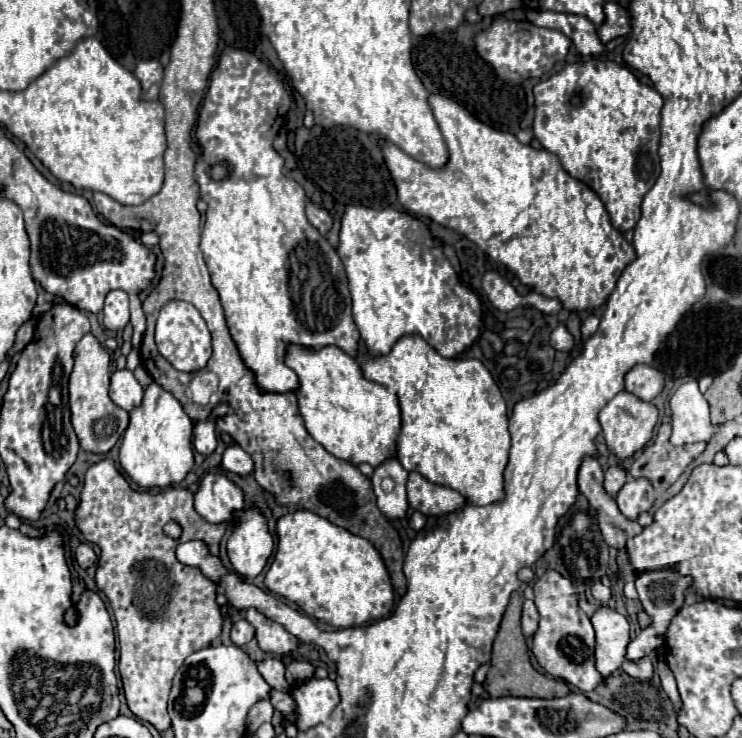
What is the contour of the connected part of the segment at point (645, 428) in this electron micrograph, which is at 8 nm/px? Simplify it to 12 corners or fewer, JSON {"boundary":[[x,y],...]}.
{"boundary":[[622,390],[602,410],[606,446],[628,458],[652,438],[658,408]]}

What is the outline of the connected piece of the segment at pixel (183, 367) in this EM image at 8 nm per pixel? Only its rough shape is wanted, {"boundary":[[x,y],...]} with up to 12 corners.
{"boundary":[[184,300],[162,306],[160,354],[180,372],[212,356],[208,326]]}

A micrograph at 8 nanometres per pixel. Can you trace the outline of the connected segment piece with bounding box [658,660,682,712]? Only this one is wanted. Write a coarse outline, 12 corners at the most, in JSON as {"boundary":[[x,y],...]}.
{"boundary":[[658,660],[658,674],[676,712],[682,710],[674,676],[664,660]]}

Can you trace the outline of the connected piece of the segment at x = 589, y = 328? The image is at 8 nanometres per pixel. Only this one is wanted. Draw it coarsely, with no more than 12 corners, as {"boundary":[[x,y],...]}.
{"boundary":[[596,314],[584,320],[582,338],[584,340],[596,332],[598,318]]}

